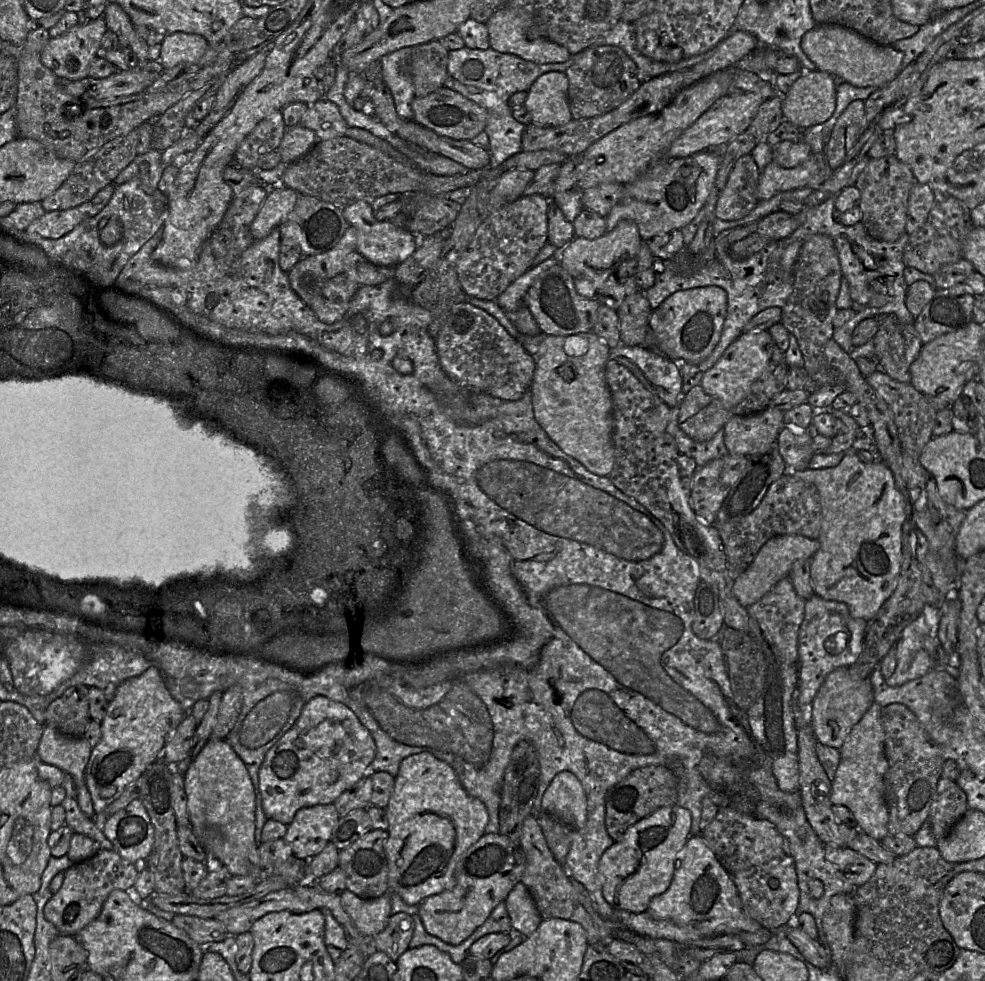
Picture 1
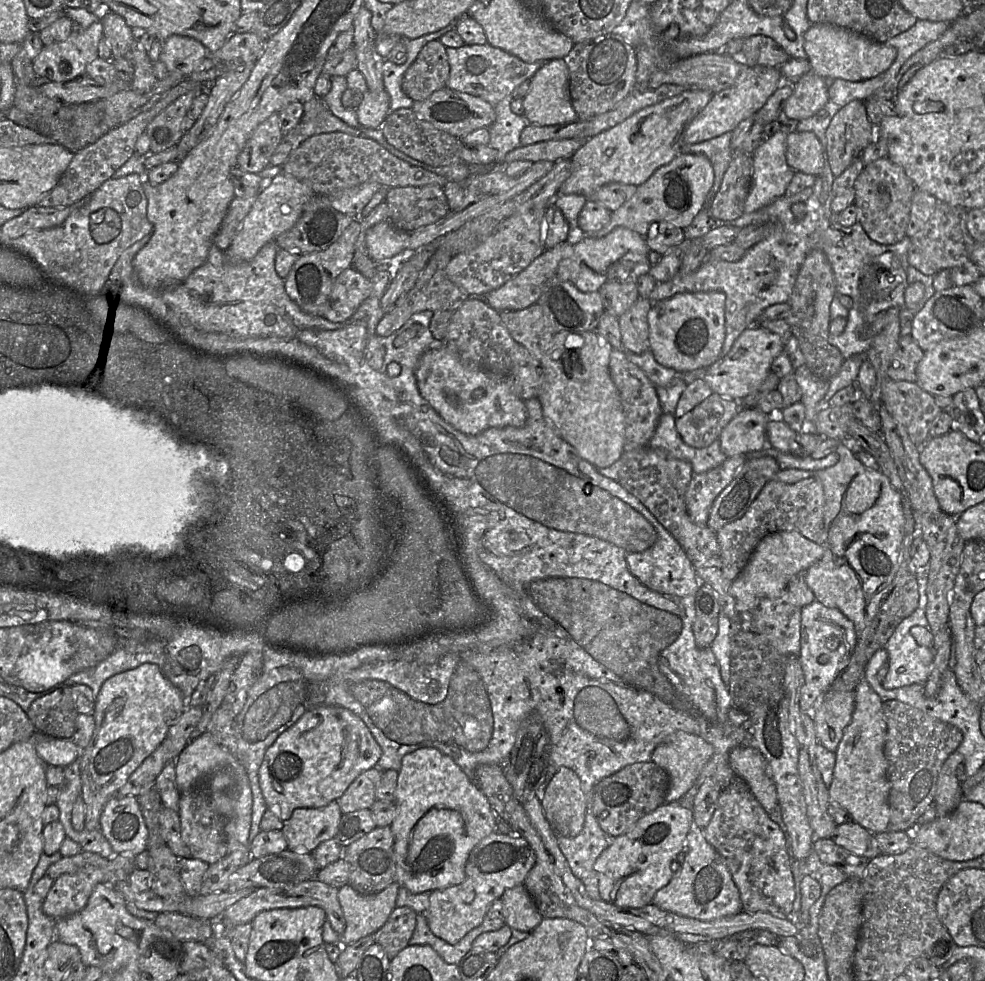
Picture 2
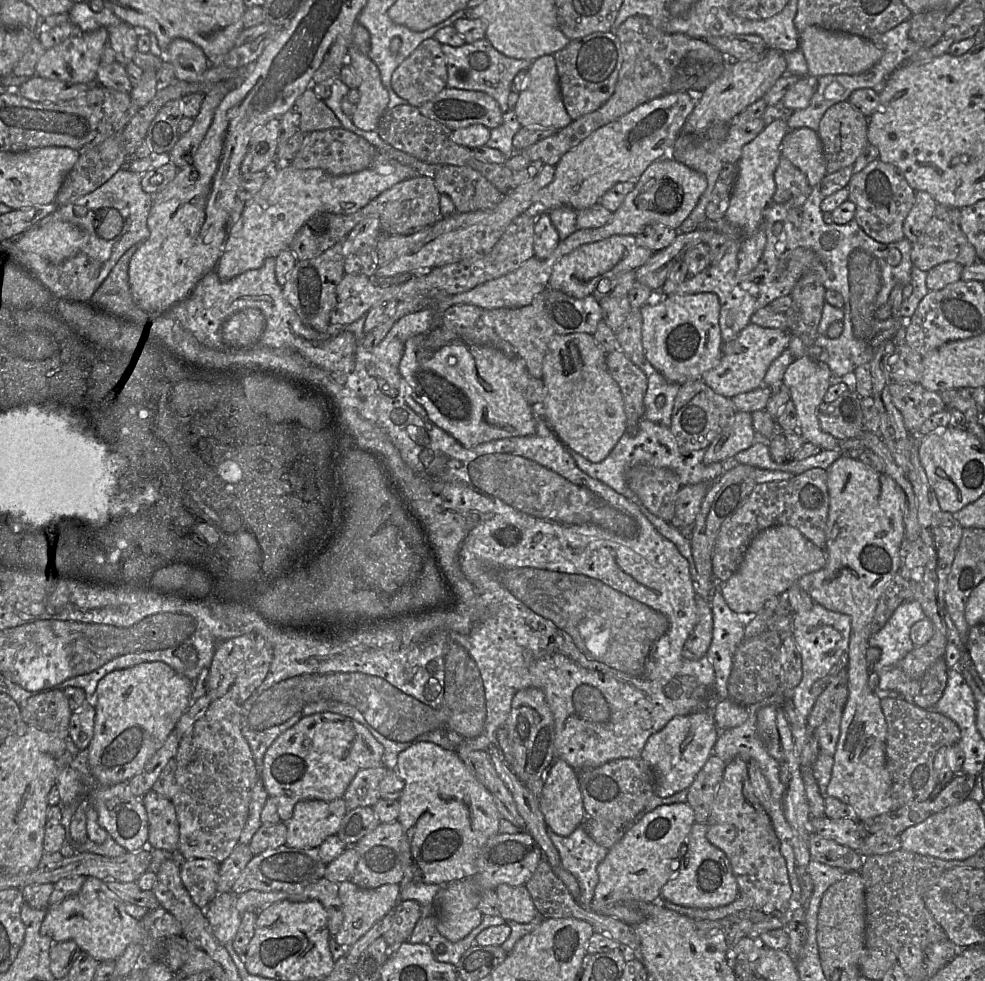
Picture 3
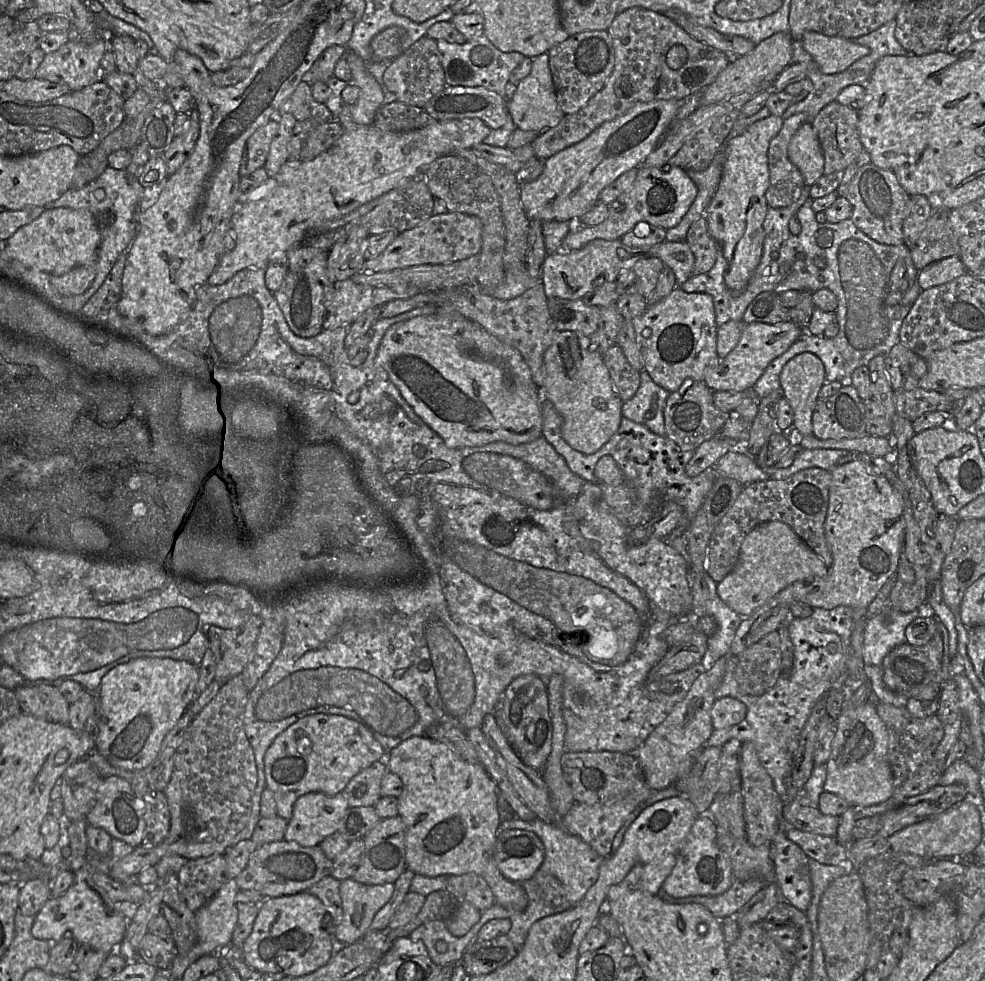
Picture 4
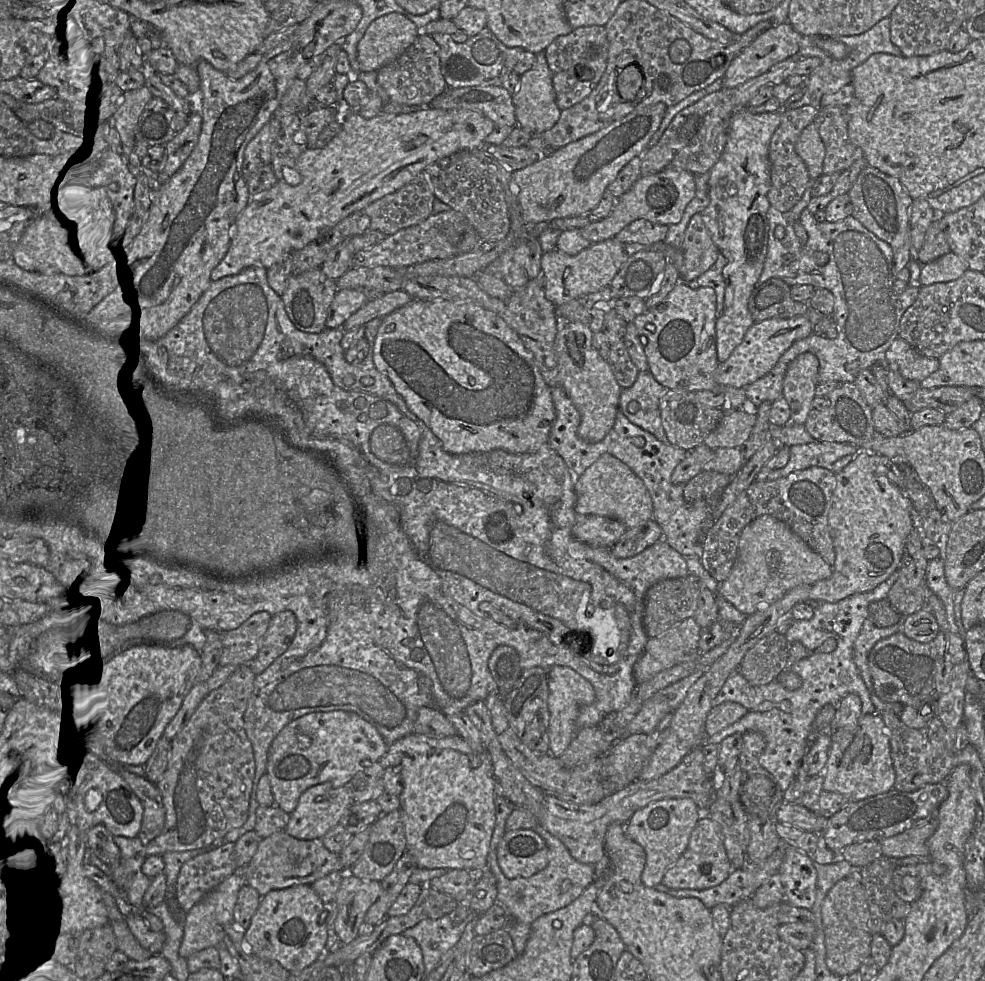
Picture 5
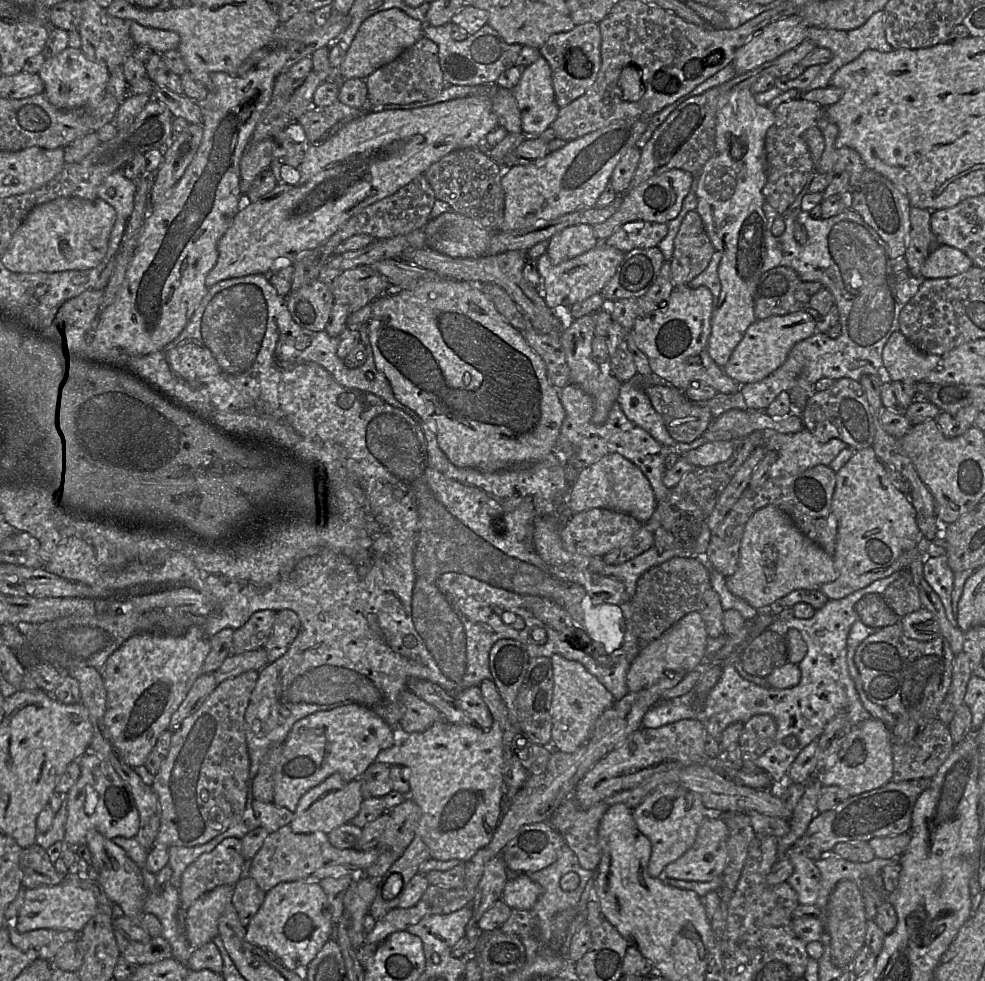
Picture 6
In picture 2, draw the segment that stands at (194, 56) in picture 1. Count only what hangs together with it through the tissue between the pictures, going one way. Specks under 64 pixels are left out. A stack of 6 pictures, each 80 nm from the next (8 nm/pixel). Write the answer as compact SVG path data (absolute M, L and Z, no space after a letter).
M172 35L163 42L159 60L166 65L169 72L188 78L208 53L206 47L198 40L188 36Z

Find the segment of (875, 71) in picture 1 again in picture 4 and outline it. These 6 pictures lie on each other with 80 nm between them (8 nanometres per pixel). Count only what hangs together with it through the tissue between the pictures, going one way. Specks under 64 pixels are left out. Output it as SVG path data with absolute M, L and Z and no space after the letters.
M815 31L804 32L800 41L824 74L842 72L870 52L868 47L850 39L829 36Z

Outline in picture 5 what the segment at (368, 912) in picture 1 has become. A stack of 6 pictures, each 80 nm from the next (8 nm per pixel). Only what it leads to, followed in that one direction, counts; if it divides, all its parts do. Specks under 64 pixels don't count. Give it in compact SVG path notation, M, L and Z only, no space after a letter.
M346 877L337 894L338 916L335 931L343 945L356 942L369 908L382 893L382 881Z

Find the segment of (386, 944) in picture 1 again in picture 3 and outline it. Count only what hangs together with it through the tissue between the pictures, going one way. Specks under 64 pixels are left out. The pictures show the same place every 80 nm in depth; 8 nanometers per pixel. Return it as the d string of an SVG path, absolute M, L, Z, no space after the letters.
M415 900L401 901L396 906L391 925L382 935L390 951L396 950L409 940L417 921L421 918L421 908Z

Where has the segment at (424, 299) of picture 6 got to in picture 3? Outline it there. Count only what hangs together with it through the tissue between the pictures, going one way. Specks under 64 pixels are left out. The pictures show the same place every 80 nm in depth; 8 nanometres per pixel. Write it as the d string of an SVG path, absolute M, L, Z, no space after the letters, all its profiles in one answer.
M436 326L428 332L410 337L404 344L404 351L399 363L399 372L407 383L413 399L423 407L429 419L440 429L451 435L456 441L466 448L497 439L509 437L524 437L534 434L537 424L537 409L530 405L525 398L525 390L529 380L529 373L525 362L518 356L508 356L502 351L490 346L470 345L462 341L452 331L445 327Z

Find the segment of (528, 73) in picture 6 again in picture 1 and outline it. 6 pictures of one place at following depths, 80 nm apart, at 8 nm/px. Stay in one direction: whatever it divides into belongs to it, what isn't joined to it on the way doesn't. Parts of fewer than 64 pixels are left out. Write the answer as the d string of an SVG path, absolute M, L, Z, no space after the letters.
M550 71L540 75L528 90L524 106L531 116L531 123L539 127L560 126L572 120L568 104L568 78L565 72Z

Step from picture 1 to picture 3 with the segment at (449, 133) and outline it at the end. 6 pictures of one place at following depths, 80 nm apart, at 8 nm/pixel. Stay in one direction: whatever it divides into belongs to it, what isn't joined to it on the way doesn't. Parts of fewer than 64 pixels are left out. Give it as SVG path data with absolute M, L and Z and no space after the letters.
M445 87L431 100L418 107L422 115L450 130L481 124L488 129L503 123L497 101L482 91Z

